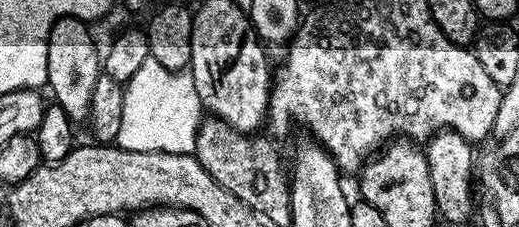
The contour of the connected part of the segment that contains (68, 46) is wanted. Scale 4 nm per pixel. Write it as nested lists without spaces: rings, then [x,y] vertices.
[[[61,17],[53,23],[47,40],[47,85],[54,104],[60,105],[72,123],[87,121],[89,99],[93,97],[93,83],[101,72],[101,49],[91,38],[88,22],[76,17]]]

